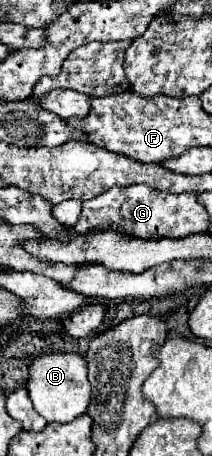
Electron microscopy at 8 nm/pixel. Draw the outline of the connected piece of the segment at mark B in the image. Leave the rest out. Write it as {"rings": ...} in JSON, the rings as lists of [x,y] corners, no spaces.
{"rings":[[[52,352],[52,354],[38,356],[32,362],[26,386],[28,386],[28,392],[34,402],[36,412],[42,414],[48,422],[66,424],[88,410],[90,382],[86,376],[86,360],[80,354]]]}

